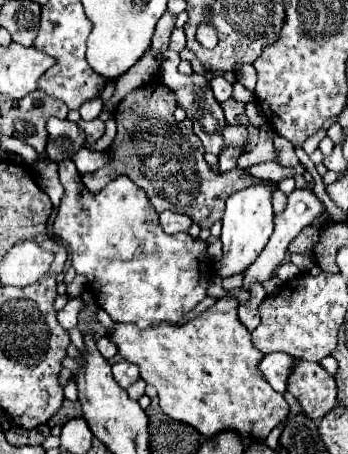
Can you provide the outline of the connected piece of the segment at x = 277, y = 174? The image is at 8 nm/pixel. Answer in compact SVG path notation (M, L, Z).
M264 162L251 166L244 171L259 179L279 182L284 178L294 177L296 174L303 174L306 169L301 164L294 168L288 168L281 166L276 162Z

